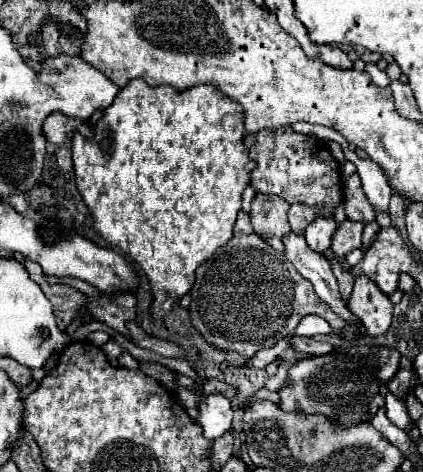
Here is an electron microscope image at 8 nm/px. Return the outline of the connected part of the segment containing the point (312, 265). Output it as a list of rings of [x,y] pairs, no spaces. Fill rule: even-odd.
[[[290,233],[288,237],[282,237],[282,243],[284,243],[286,259],[298,269],[302,277],[306,277],[314,285],[314,291],[318,293],[318,297],[326,301],[336,315],[350,321],[352,313],[348,311],[346,303],[340,299],[338,283],[334,279],[334,273],[326,257],[312,251],[304,235],[298,235],[298,233]]]

